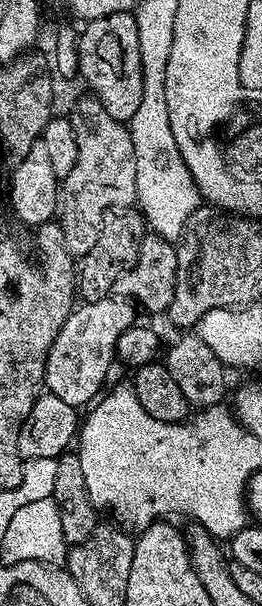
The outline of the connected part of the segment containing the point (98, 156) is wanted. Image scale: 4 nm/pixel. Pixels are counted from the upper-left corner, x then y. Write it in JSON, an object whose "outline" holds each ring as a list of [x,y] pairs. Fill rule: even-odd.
{"outline":[[[85,95],[68,113],[72,135],[76,135],[76,167],[61,178],[56,220],[62,232],[62,243],[70,256],[80,259],[92,251],[100,235],[104,215],[110,209],[133,206],[136,195],[136,155],[132,151],[129,128],[112,119],[97,97]]]}

